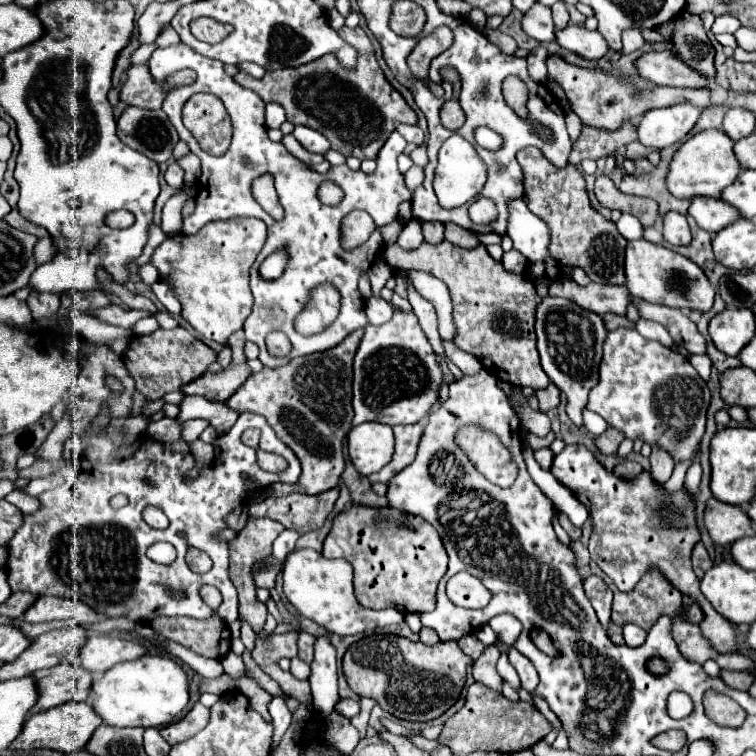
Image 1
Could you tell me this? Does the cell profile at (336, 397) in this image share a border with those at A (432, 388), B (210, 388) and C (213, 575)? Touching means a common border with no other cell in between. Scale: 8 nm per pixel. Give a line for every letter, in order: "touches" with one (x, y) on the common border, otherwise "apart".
A: touches (353, 377)
B: touches (238, 388)
C: touches (282, 443)

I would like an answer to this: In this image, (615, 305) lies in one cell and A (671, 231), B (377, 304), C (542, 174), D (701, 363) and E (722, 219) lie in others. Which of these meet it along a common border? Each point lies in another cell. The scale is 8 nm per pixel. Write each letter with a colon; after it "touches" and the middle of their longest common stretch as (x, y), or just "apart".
A: apart
B: apart
C: touches (607, 284)
D: apart
E: apart

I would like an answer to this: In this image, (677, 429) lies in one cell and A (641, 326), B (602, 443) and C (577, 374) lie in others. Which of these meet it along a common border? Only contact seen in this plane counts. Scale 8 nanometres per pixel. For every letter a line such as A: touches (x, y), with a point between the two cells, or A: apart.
A: touches (650, 339)
B: touches (618, 431)
C: touches (598, 369)

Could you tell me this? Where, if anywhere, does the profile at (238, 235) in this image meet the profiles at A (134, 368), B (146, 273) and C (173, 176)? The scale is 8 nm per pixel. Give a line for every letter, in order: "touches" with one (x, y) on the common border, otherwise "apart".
A: touches (199, 336)
B: touches (156, 269)
C: apart

